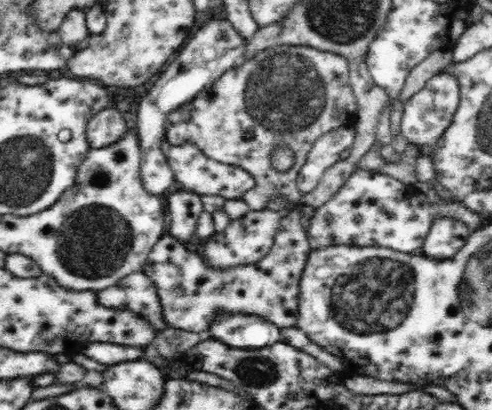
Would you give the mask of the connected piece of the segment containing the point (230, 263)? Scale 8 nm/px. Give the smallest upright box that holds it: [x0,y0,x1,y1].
[200,209,283,270]

